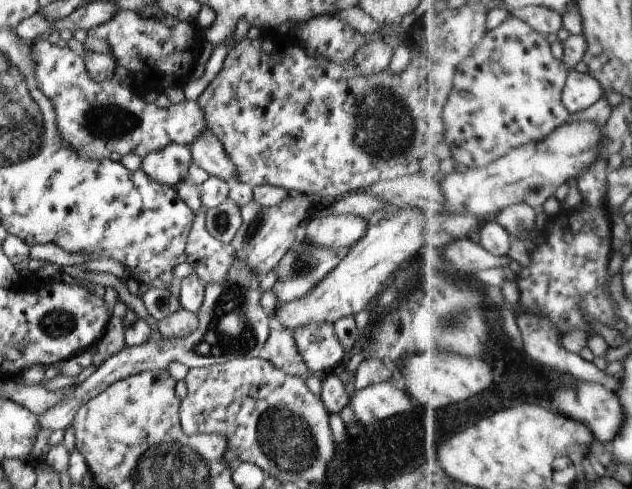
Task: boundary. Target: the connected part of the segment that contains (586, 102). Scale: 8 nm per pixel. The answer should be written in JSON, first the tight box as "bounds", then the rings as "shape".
{"bounds":[564,72,605,113],"shape":[[[570,72],[564,99],[572,113],[588,110],[604,96],[605,86],[592,73]]]}

